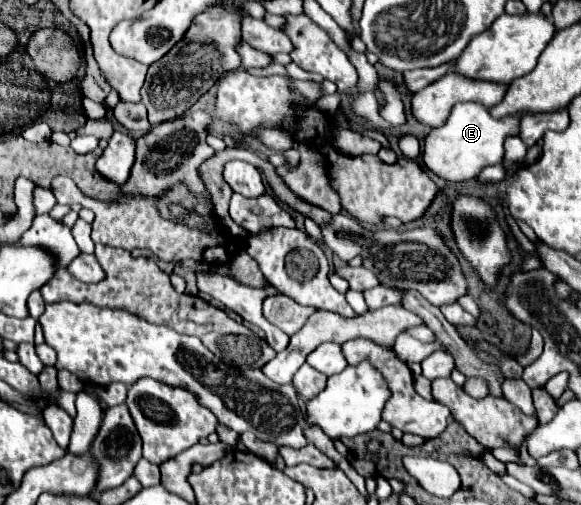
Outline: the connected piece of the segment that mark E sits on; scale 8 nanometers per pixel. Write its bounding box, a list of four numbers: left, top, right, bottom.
[422,102,522,182]

